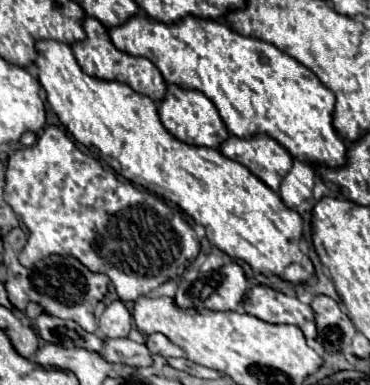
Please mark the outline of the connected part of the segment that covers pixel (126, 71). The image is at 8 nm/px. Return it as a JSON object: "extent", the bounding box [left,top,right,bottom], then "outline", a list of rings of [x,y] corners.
{"extent":[71,16,167,102],"outline":[[[85,16],[81,26],[85,30],[87,38],[85,40],[79,40],[79,42],[73,42],[71,48],[73,48],[75,60],[79,62],[79,66],[89,76],[95,76],[95,78],[101,78],[101,80],[117,80],[117,82],[123,82],[123,84],[131,86],[135,92],[145,94],[145,96],[149,96],[155,102],[159,102],[165,96],[167,84],[165,84],[161,72],[155,68],[155,64],[151,60],[141,58],[141,56],[131,56],[131,54],[125,54],[125,52],[117,50],[113,46],[113,42],[109,40],[109,36],[107,36],[107,28],[99,20],[95,20],[91,16]]]}

